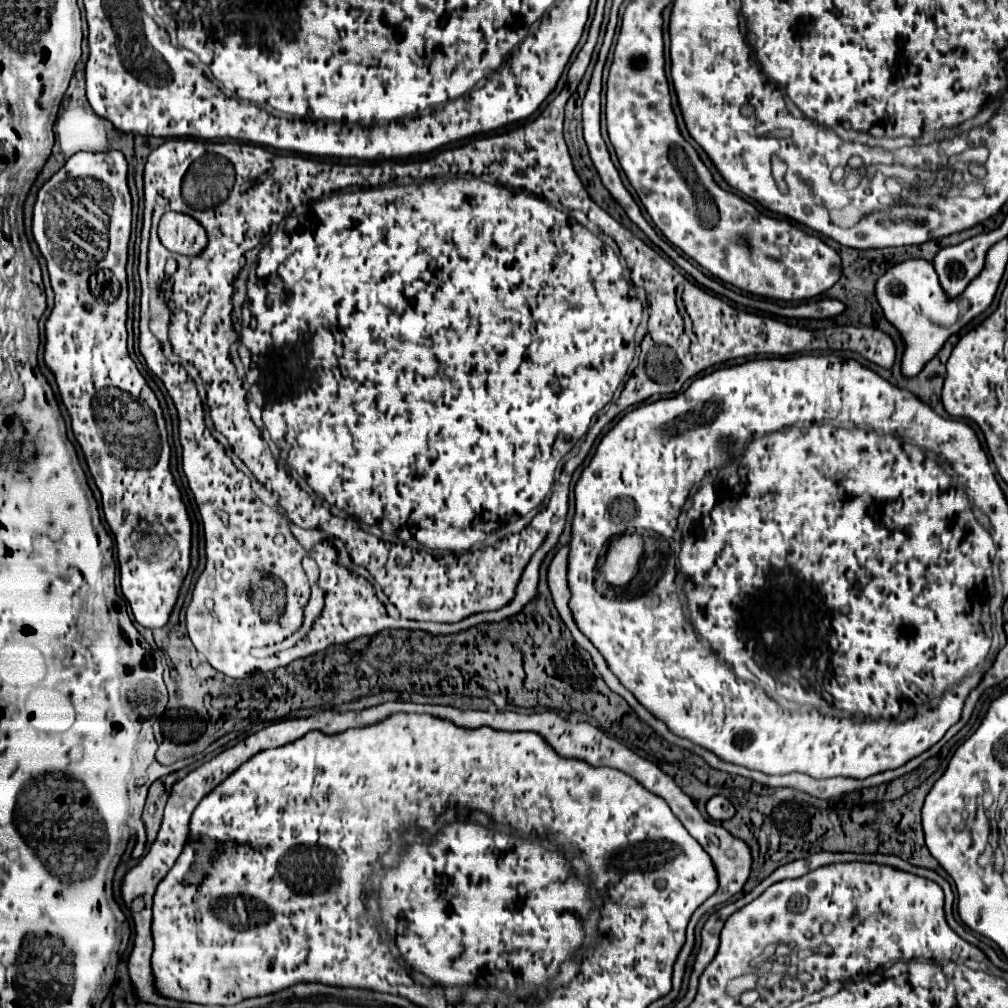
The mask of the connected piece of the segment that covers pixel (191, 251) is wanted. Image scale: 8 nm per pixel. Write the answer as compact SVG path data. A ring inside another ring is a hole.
M167 212L159 222L159 240L161 244L183 256L197 256L207 246L205 228L189 214Z

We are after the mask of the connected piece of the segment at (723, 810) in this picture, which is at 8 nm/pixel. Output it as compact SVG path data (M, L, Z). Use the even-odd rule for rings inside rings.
M713 796L707 802L707 814L713 820L731 820L735 816L735 806L725 796Z

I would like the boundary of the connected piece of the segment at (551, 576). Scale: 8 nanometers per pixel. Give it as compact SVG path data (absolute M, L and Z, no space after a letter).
M563 546L555 552L549 568L547 568L547 582L549 582L549 590L551 590L551 596L553 596L553 604L561 616L561 620L565 622L565 626L569 628L569 632L573 636L577 636L577 626L573 624L573 618L571 618L571 612L569 612L569 588L567 588L567 580L565 580L565 564L567 564L567 552L569 552L569 546Z

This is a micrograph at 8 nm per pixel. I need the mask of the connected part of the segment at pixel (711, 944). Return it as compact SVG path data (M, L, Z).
M711 916L707 918L705 926L703 926L703 942L693 966L693 974L691 974L691 988L693 984L699 980L699 976L703 974L703 970L709 966L709 962L715 958L717 950L719 950L719 934L725 922L711 922Z

